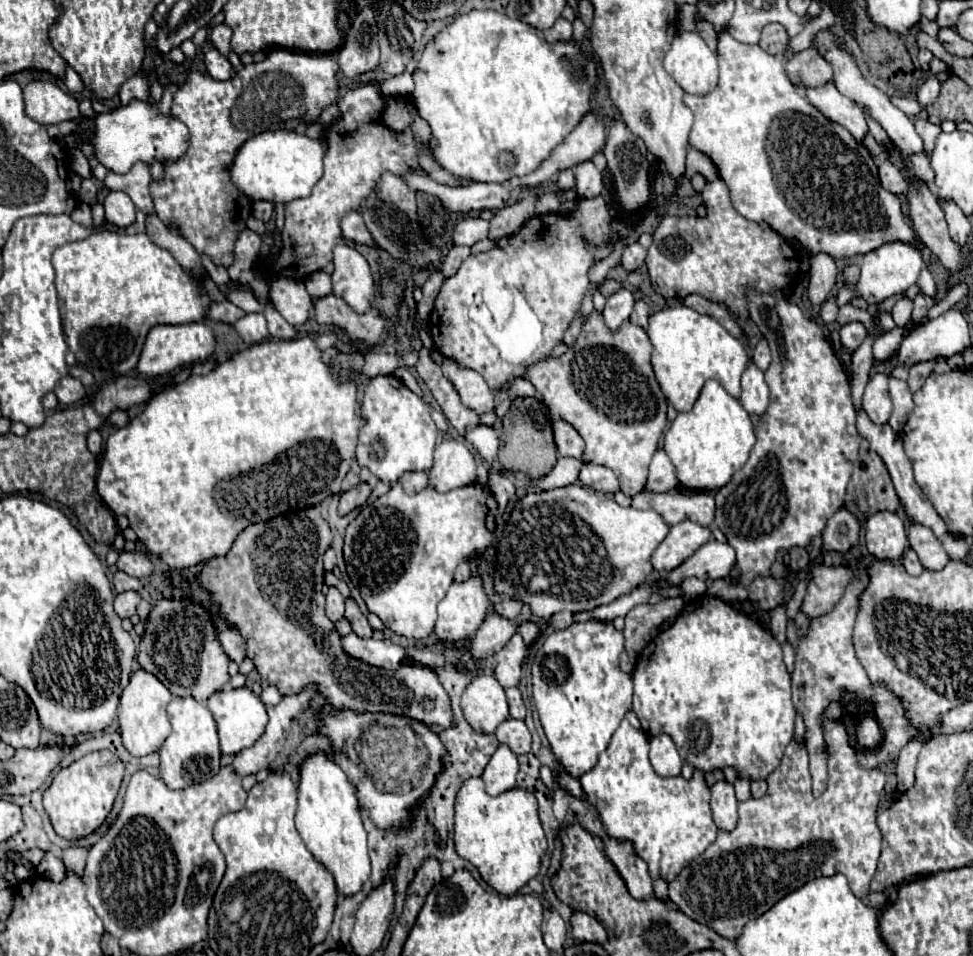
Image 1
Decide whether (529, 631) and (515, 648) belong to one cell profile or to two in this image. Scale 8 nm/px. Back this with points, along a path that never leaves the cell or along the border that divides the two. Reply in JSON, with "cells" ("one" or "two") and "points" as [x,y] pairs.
{"cells":"two","points":[[518,632],[522,636],[524,643],[526,643],[526,645],[529,648]]}

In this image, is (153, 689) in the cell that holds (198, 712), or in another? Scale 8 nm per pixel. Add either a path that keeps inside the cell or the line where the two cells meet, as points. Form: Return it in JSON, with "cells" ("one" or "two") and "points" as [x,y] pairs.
{"cells":"two","points":[[157,752],[171,733],[167,706],[172,701],[173,696]]}

